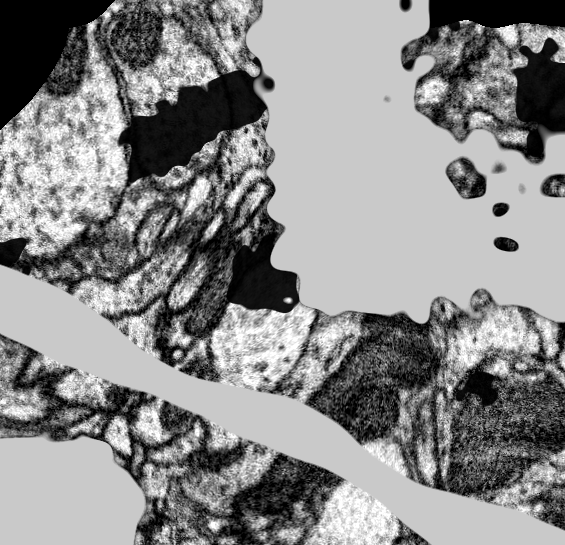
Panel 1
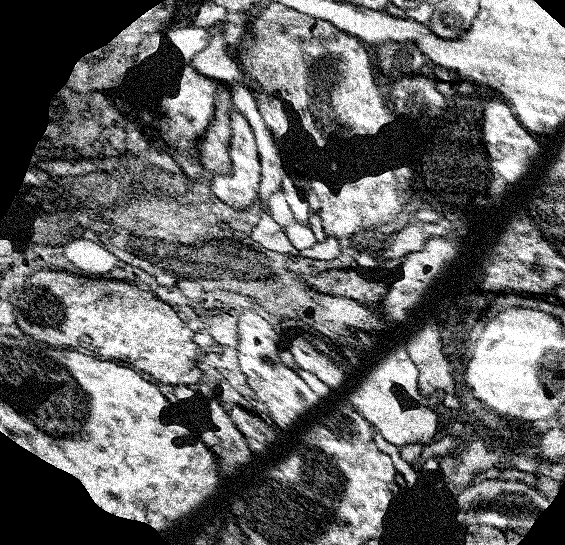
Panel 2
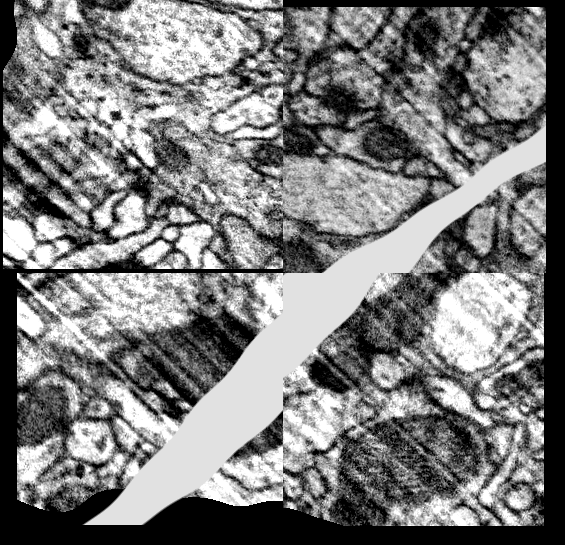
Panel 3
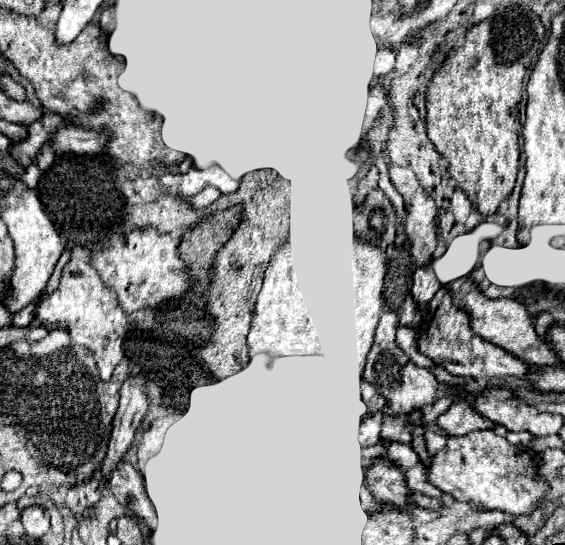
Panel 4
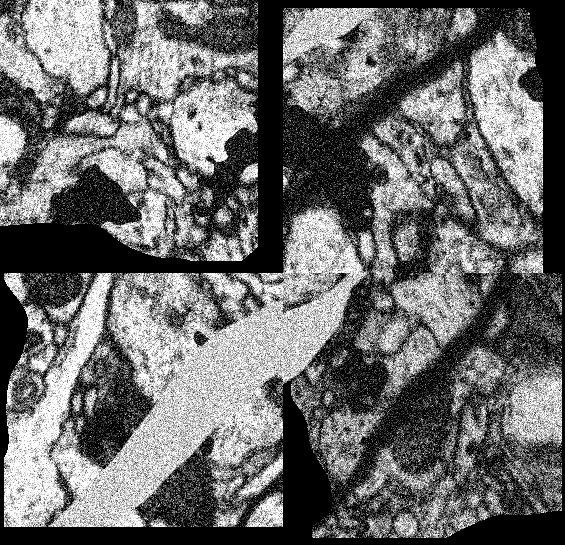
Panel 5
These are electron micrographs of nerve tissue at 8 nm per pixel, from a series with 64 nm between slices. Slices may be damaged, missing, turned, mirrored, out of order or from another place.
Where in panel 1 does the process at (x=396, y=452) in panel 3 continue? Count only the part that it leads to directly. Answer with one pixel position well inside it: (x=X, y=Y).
(x=507, y=436)

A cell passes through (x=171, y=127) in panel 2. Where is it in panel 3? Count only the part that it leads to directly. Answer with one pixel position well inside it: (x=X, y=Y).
(x=51, y=227)

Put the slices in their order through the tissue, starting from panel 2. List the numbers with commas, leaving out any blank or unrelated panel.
2, 5, 3, 4, 1

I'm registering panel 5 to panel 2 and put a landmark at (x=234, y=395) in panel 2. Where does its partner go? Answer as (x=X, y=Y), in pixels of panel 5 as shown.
(x=439, y=182)

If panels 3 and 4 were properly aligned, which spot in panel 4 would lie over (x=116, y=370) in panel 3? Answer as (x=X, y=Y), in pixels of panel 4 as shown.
(x=42, y=125)

